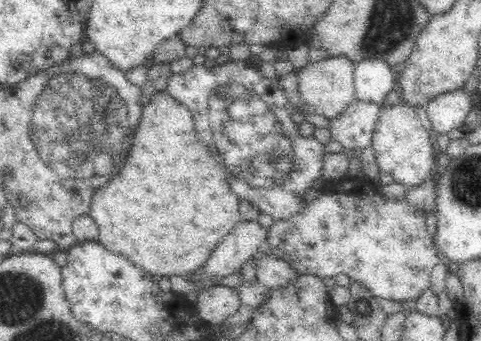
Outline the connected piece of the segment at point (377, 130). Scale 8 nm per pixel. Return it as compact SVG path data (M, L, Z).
M402 101L394 105L381 105L378 121L374 125L371 141L378 171L390 173L396 183L406 188L416 187L437 173L437 154L433 145L433 134L422 126L414 108Z

